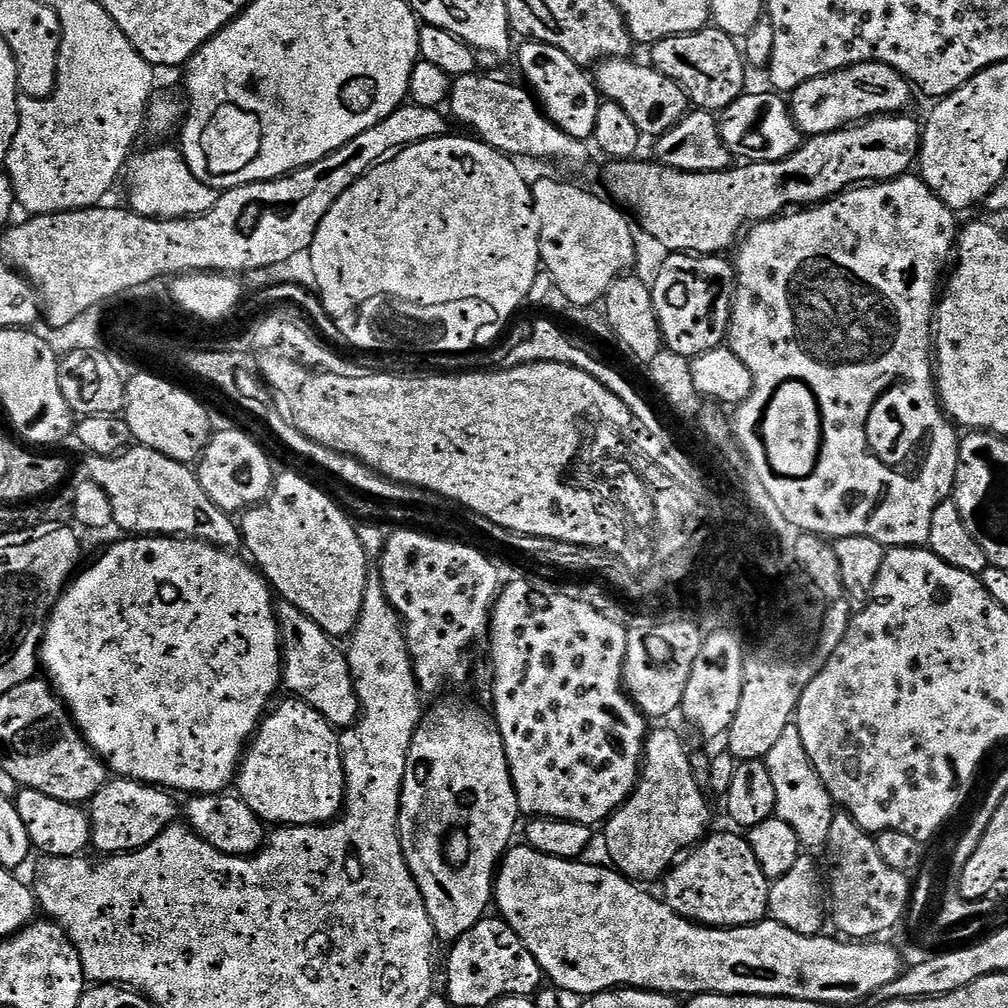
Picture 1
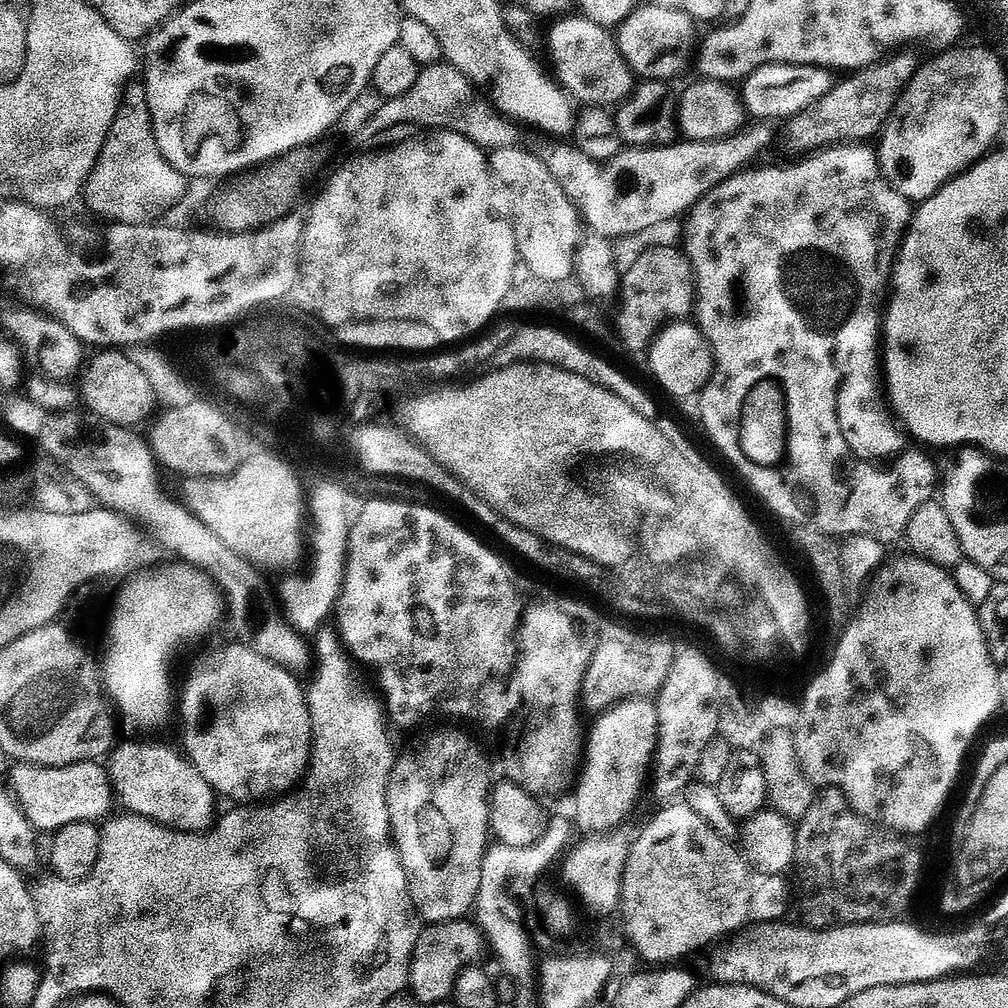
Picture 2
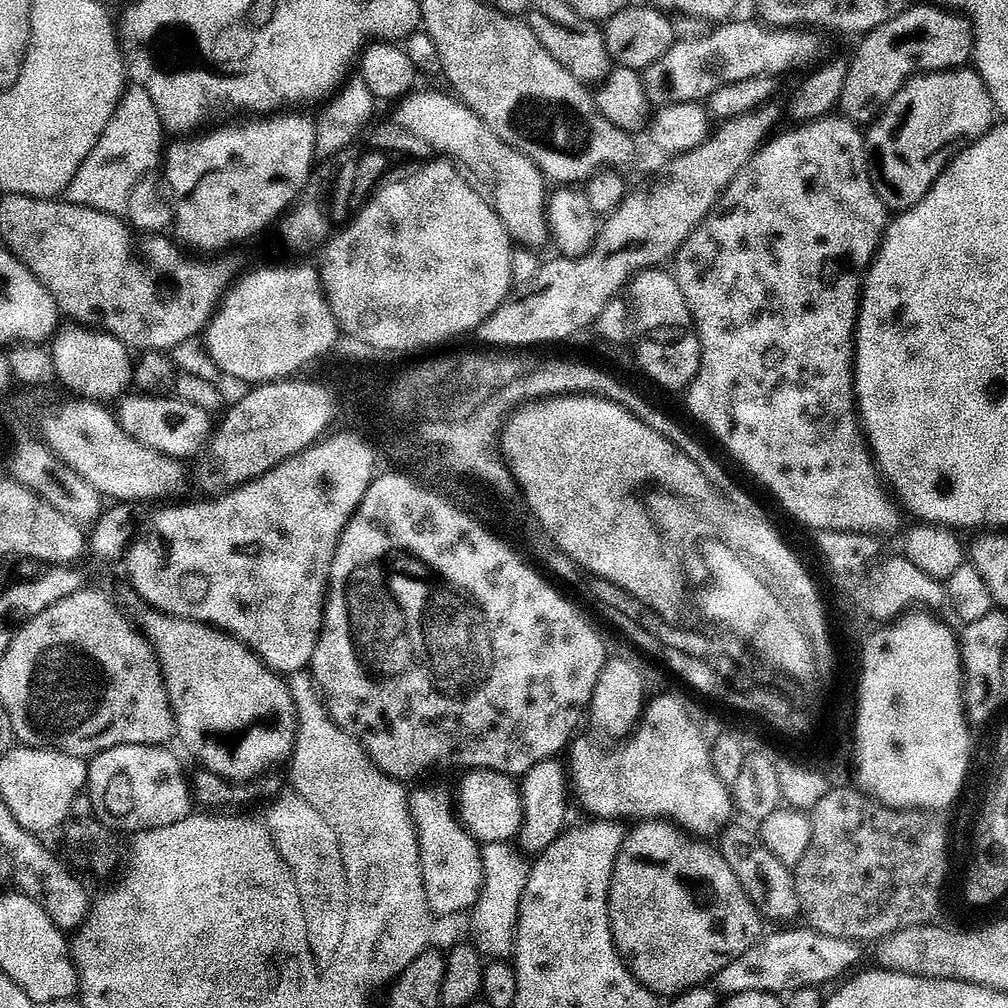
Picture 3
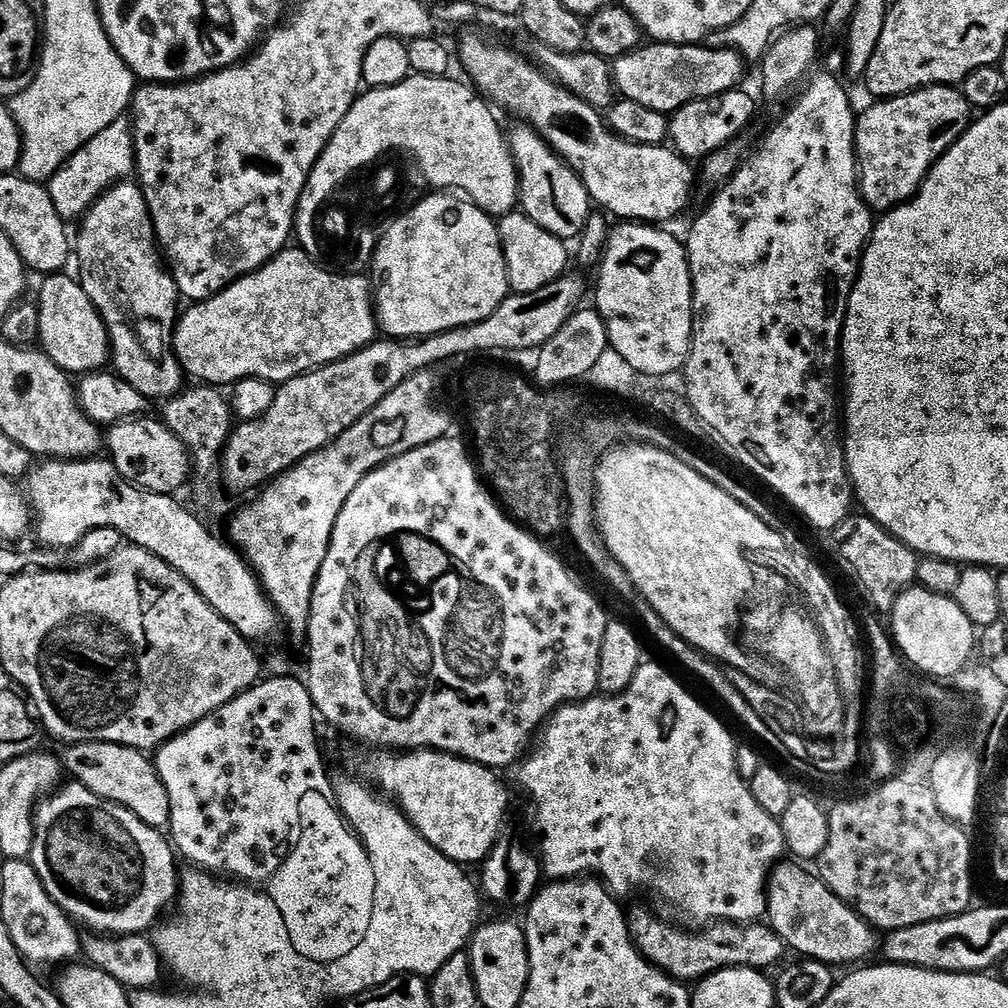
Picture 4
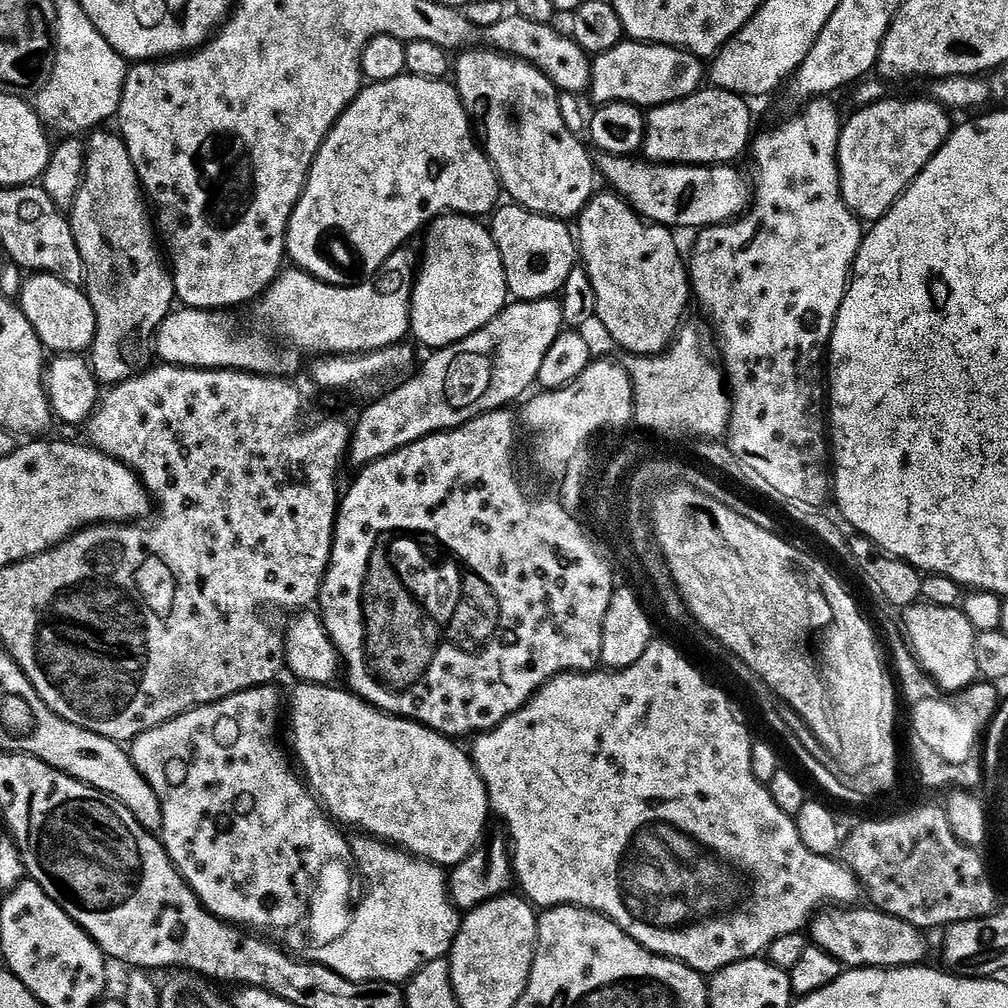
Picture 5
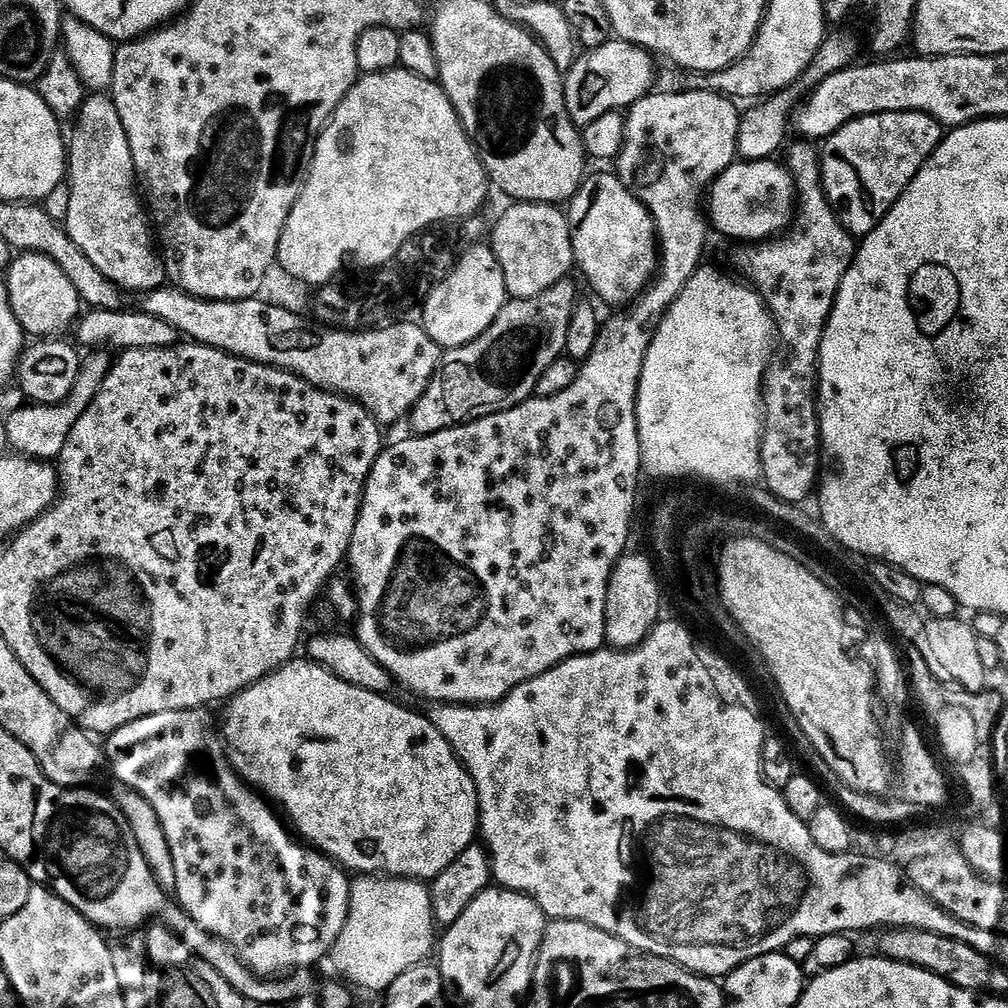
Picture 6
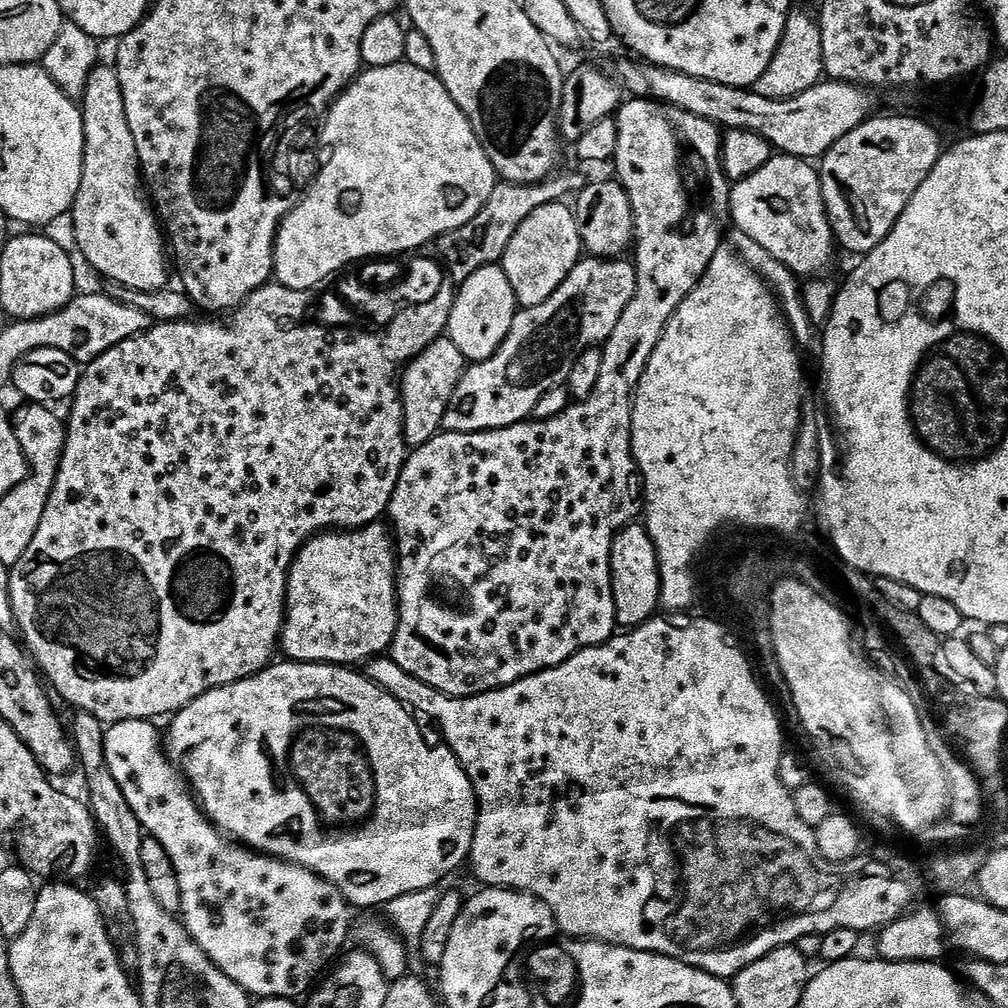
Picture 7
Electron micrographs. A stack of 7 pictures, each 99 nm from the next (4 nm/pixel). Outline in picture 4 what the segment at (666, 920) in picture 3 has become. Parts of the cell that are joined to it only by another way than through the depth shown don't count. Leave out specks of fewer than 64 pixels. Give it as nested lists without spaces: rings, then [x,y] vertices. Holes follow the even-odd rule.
[[[636,908],[627,913],[628,934],[636,949],[668,976],[681,982],[699,982],[712,972],[723,968],[758,968],[768,970],[786,953],[782,938],[764,922],[743,925],[739,922],[712,922],[705,932],[683,932],[671,928],[664,920],[659,920],[652,912]]]

